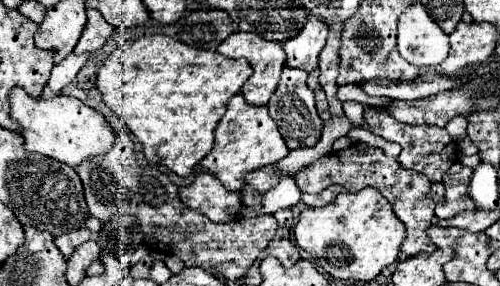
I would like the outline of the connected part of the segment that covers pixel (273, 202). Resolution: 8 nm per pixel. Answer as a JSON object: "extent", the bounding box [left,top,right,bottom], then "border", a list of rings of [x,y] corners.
{"extent":[239,176,301,218],"border":[[[291,176],[291,178],[287,178],[287,180],[283,178],[283,180],[279,180],[277,186],[273,186],[269,192],[263,194],[263,198],[261,198],[261,208],[259,208],[259,210],[253,210],[253,208],[243,206],[243,210],[241,210],[239,216],[251,218],[251,216],[275,214],[275,212],[281,210],[281,208],[291,208],[291,206],[295,206],[295,204],[301,200],[299,196],[301,196],[301,192],[299,192],[299,188],[297,188],[297,184],[295,184],[295,176]]]}

